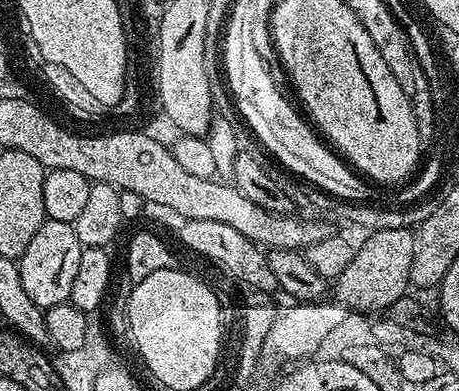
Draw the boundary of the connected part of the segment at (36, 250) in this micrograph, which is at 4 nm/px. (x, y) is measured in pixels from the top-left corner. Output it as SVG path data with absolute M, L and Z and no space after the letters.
M44 220L43 226L33 235L29 247L17 258L21 283L33 303L44 311L54 305L65 305L71 300L73 278L77 276L77 267L81 260L83 244L77 239L74 224L69 221Z

